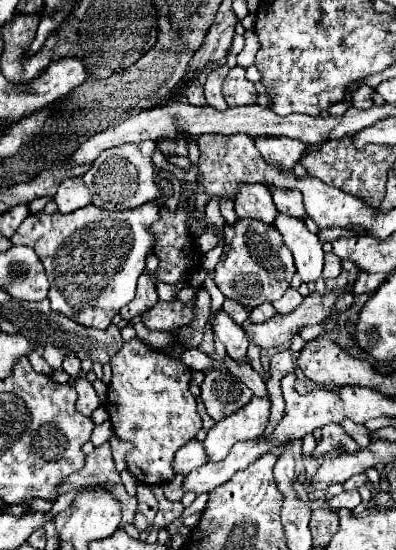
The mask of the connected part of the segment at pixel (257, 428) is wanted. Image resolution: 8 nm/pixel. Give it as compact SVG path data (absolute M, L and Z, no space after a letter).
M251 398L251 402L239 412L233 412L215 424L203 442L207 462L221 462L233 444L261 436L269 418L269 406L267 398Z

